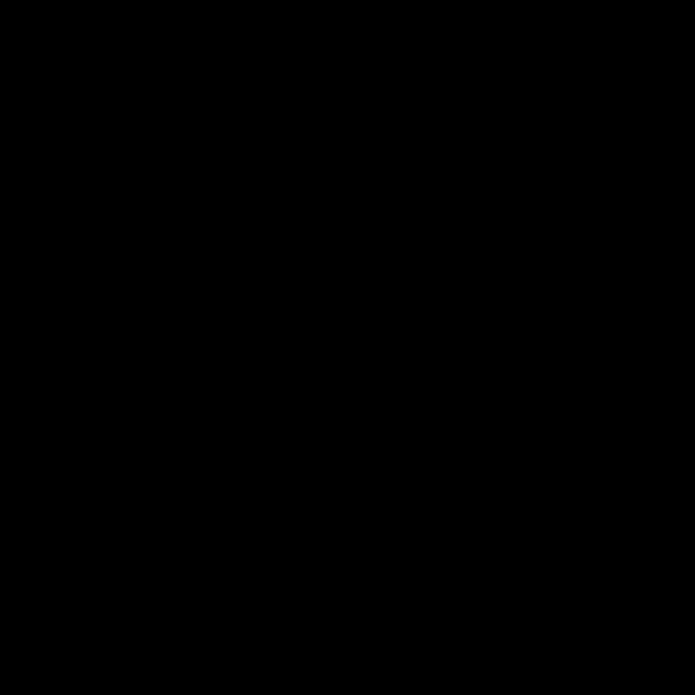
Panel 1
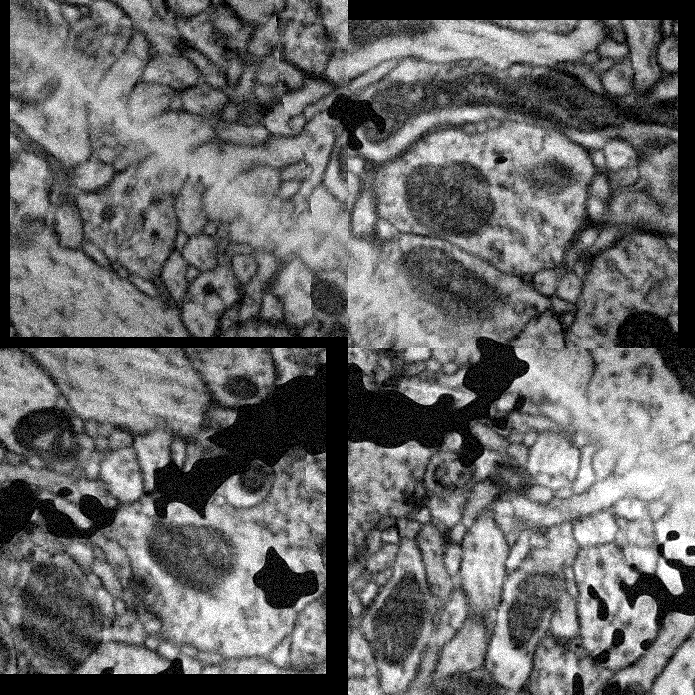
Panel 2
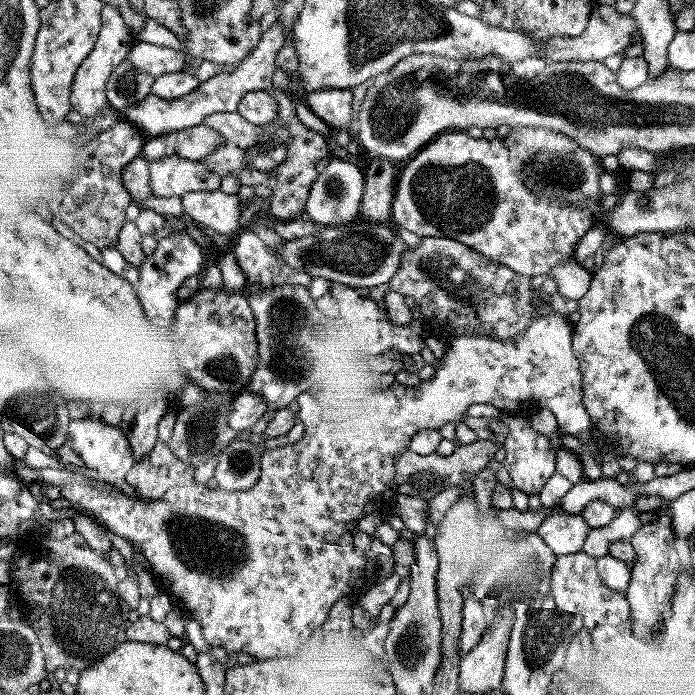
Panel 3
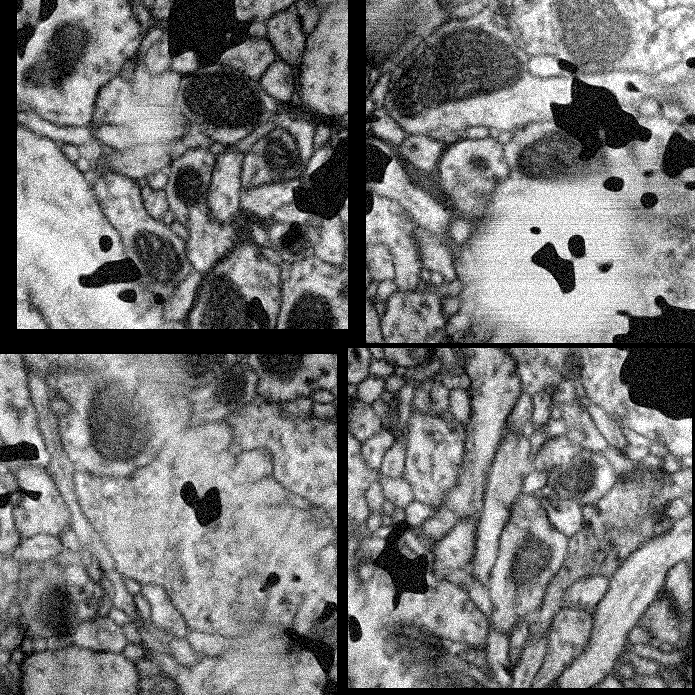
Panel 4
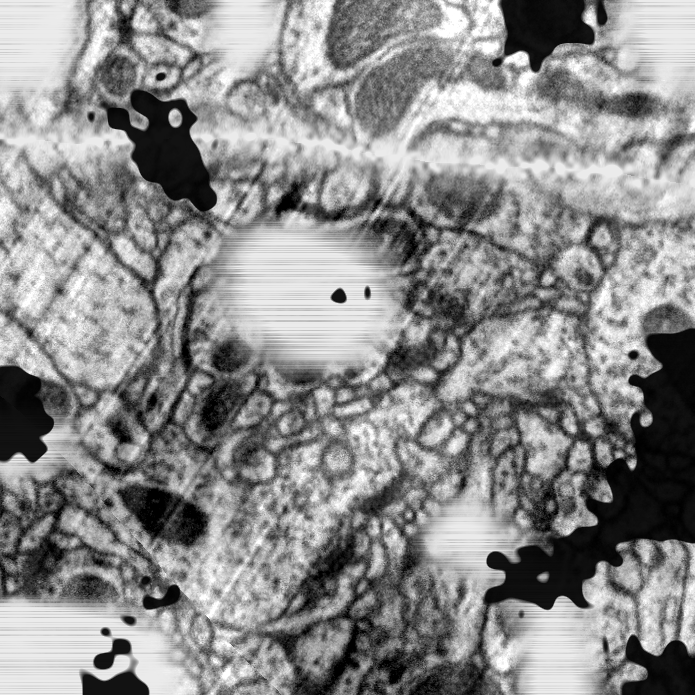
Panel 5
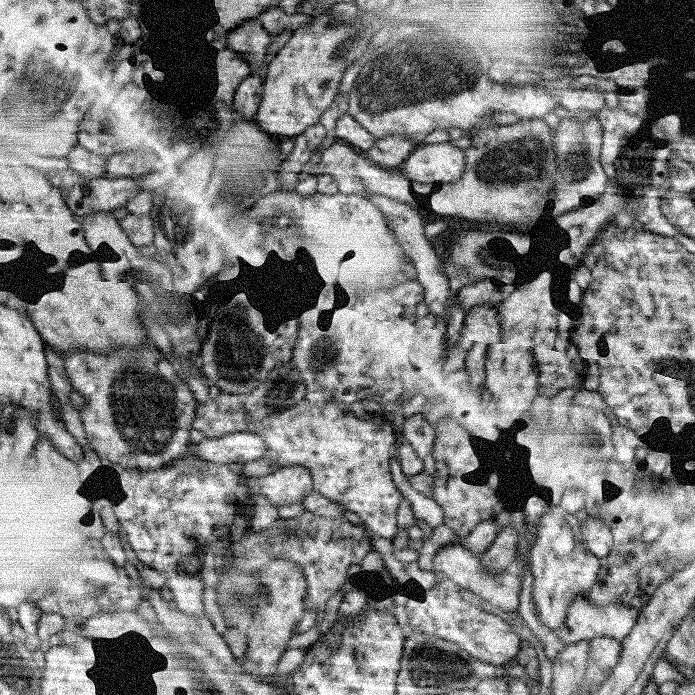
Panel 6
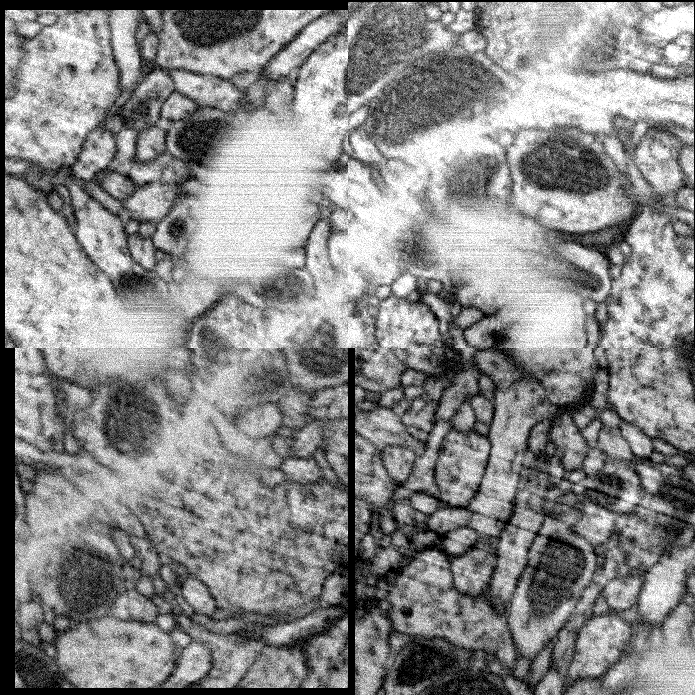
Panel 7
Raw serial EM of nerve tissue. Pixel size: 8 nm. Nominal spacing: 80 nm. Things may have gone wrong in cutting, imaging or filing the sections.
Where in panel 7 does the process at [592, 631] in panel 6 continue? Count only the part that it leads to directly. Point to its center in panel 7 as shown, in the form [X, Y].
[622, 594]

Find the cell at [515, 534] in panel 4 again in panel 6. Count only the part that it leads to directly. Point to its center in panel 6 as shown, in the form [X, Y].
[562, 567]

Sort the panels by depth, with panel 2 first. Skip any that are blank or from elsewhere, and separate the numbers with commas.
2, 3, 5, 7, 4, 6

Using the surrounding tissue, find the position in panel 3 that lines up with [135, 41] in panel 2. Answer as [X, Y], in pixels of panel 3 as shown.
[111, 29]

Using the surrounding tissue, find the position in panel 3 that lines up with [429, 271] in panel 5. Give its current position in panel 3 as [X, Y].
[415, 278]

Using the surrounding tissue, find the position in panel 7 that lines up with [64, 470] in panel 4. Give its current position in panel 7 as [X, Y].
[75, 458]

